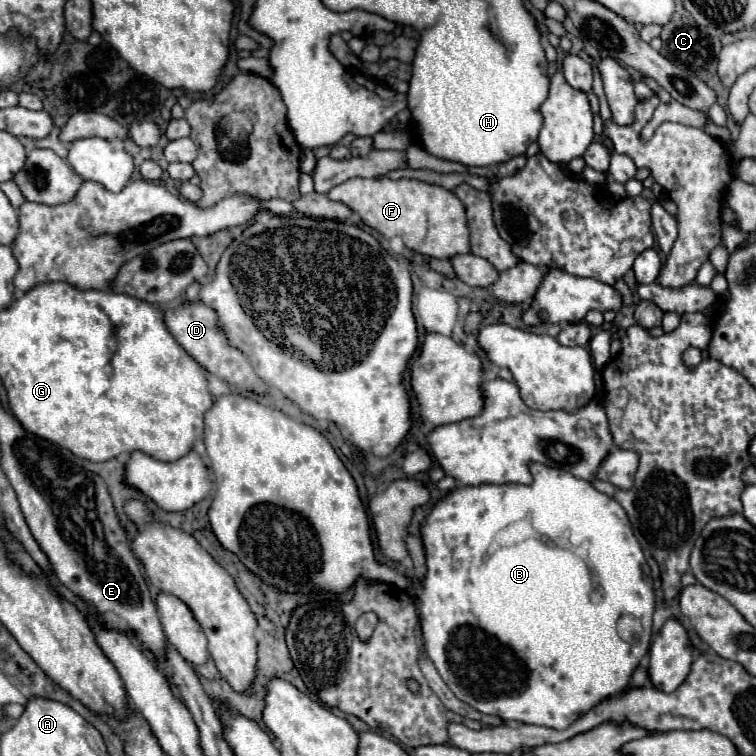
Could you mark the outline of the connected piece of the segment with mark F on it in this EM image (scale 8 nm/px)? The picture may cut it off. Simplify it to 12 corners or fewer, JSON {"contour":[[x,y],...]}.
{"contour":[[350,178],[326,196],[424,256],[470,250],[464,204],[442,186]]}

